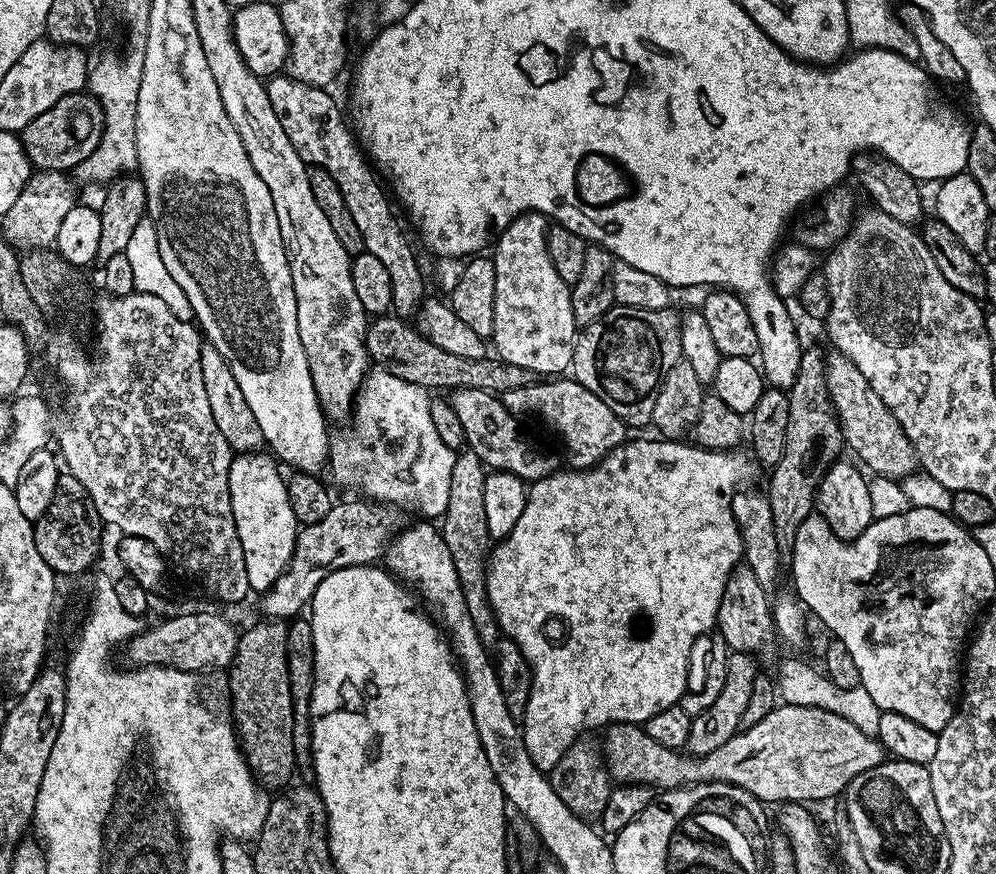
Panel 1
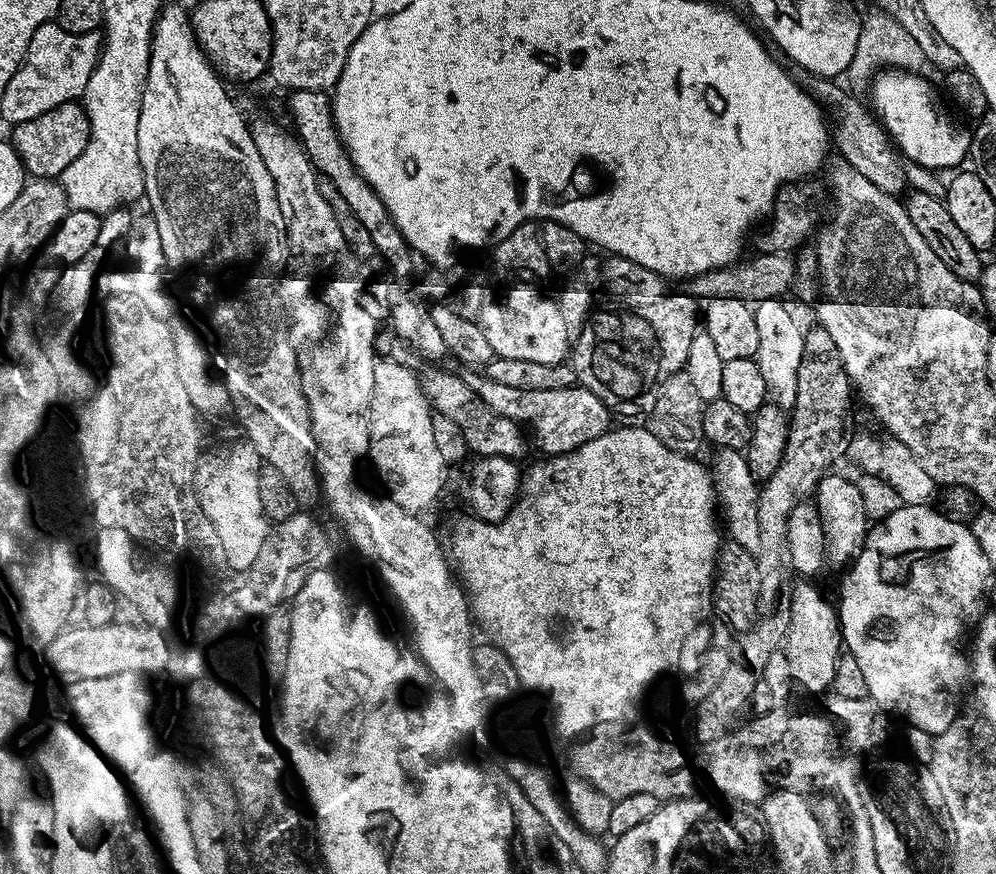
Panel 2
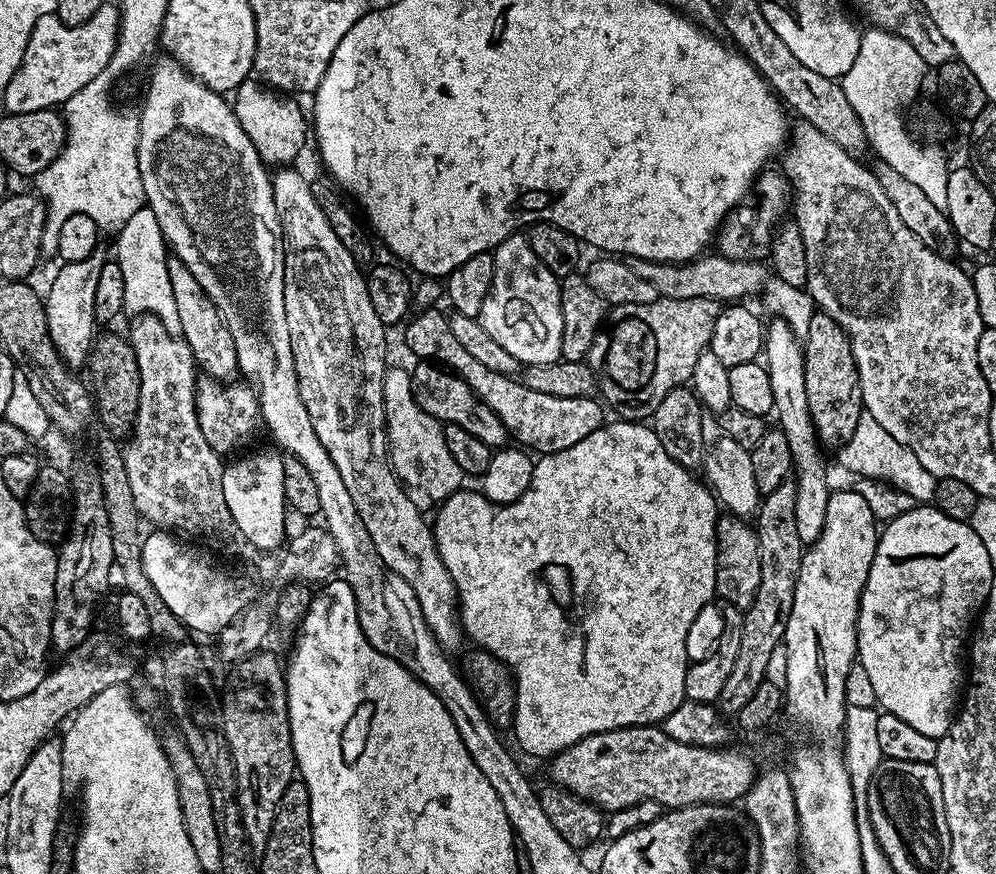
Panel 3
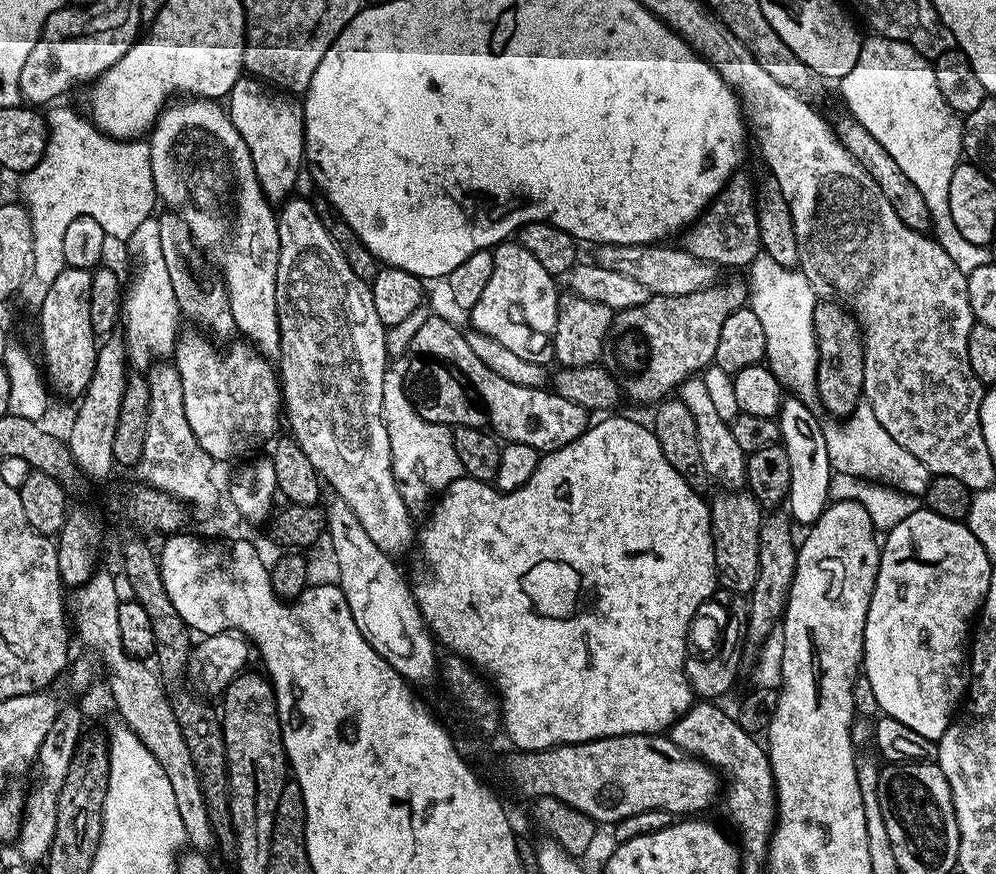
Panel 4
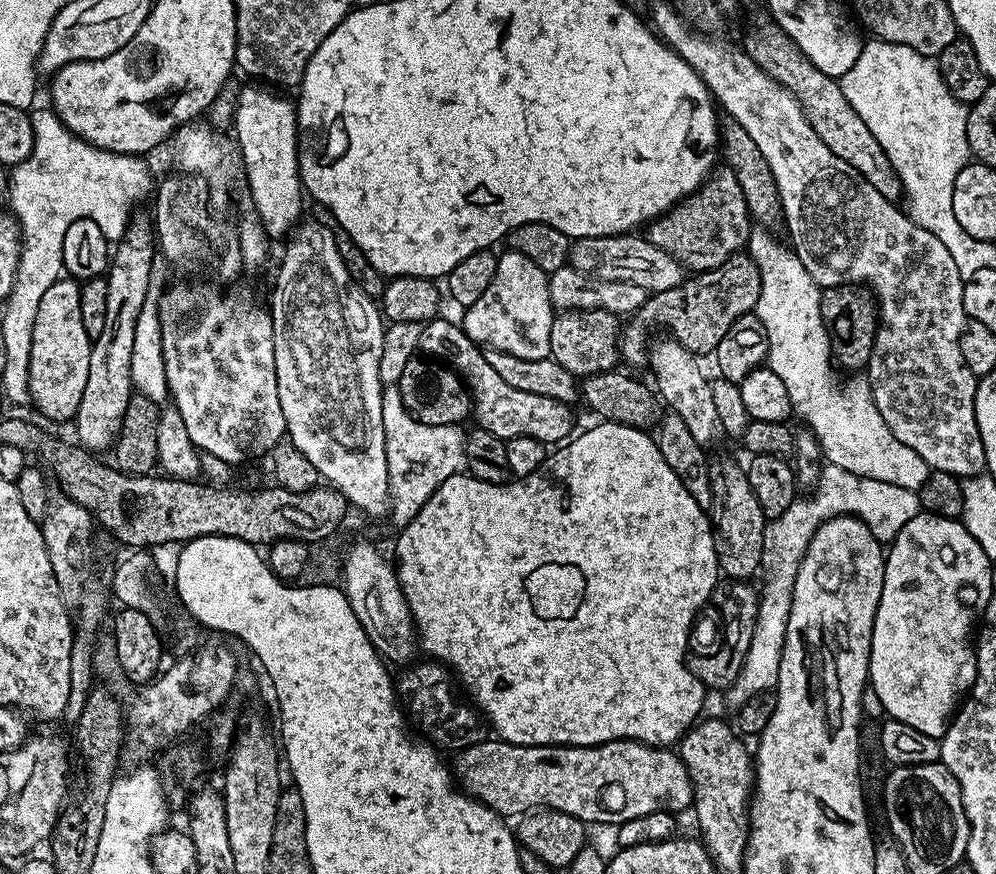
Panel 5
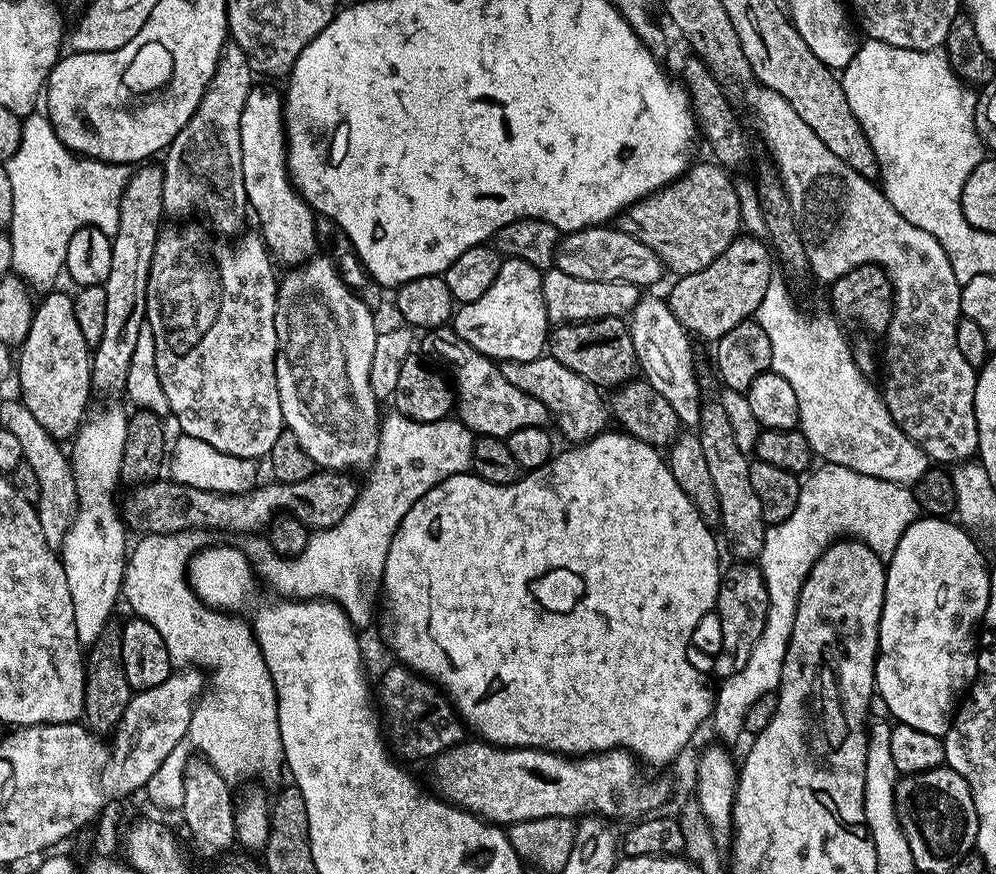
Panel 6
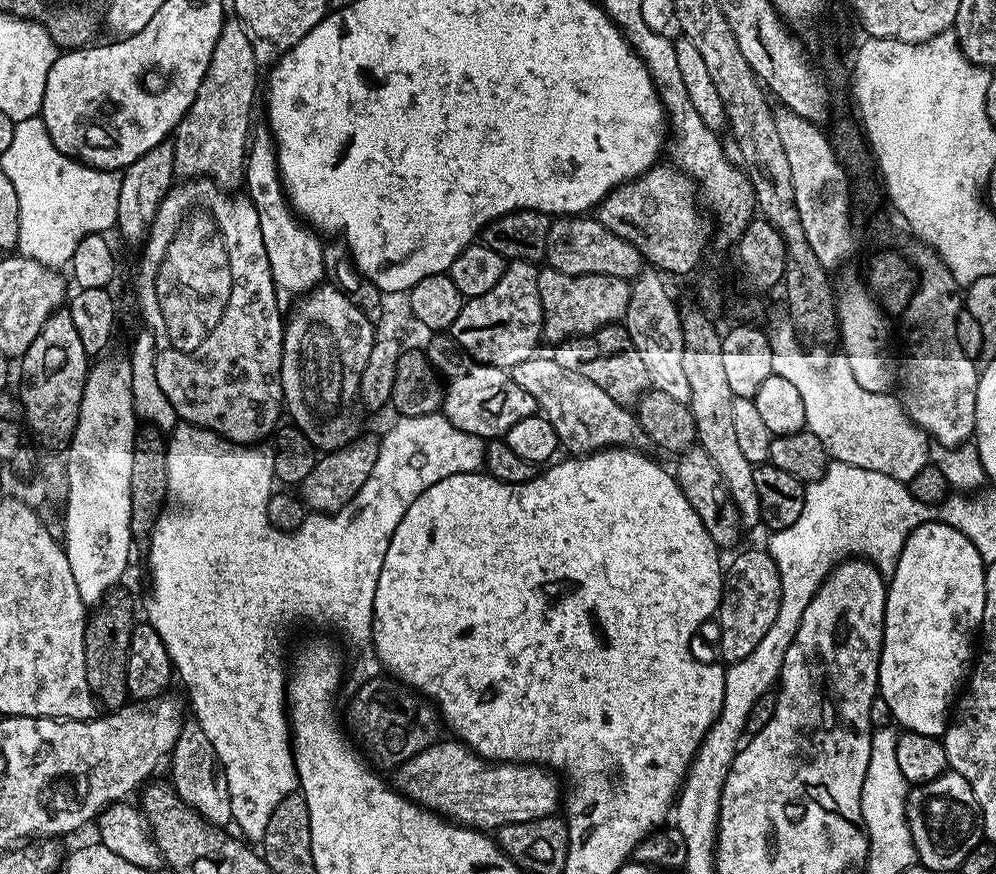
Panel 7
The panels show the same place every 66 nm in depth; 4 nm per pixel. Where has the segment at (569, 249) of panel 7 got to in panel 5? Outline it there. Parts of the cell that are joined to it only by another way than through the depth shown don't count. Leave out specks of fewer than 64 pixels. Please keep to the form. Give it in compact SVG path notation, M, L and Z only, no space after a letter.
M625 234L622 236L591 236L576 240L568 253L568 264L582 270L586 275L610 282L634 282L647 292L674 290L683 284L686 270L666 250L658 250L644 234Z

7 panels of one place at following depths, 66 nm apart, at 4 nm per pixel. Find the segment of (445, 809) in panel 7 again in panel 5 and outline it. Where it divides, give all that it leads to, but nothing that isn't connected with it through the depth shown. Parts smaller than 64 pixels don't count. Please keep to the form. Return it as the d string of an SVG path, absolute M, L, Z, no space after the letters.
M486 738L478 746L470 746L459 753L455 760L454 772L459 787L472 799L505 818L519 818L525 812L553 808L583 820L588 826L618 826L630 818L642 818L642 814L654 814L661 810L680 814L683 808L691 809L694 804L692 779L679 755L671 747L656 748L653 744L643 744L641 740L611 740L594 746L565 746L513 744L510 740Z

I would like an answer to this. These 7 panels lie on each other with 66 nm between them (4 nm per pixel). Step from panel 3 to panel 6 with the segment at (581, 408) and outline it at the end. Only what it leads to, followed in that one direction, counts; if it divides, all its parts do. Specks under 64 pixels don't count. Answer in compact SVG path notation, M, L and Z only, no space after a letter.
M452 327L433 328L427 336L433 354L441 356L452 367L454 408L457 413L460 411L460 423L465 424L473 434L506 438L514 434L514 430L522 430L526 426L543 428L549 423L546 406L542 406L538 398L527 396L522 390L518 390L518 386L506 382L506 378L500 373L500 364L474 350L470 342L462 342L462 338L458 338Z

